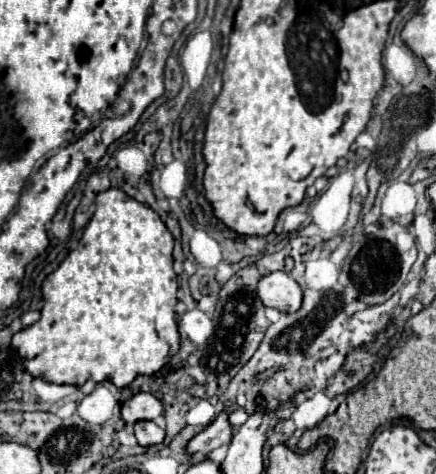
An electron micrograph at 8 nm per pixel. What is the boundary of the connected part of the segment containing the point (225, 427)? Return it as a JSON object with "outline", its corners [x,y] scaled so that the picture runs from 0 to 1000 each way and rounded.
{"outline":[[[505,869],[500,882],[472,903],[463,907],[459,916],[450,916],[436,932],[431,932],[431,958],[450,958],[450,954],[463,954],[463,958],[482,958],[486,949],[514,941],[514,937],[528,937],[532,928],[532,895],[528,895],[528,882],[523,882],[523,869]]]}

